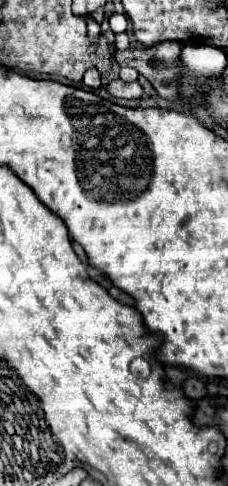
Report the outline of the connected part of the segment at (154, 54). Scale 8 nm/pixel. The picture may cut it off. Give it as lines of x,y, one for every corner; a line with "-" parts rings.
166,41
158,43
146,49
126,49
118,51
114,59
124,67
134,67
140,75
144,75
152,87
158,91
162,99
178,99
176,89
176,77
178,77
178,55
180,55
180,43

